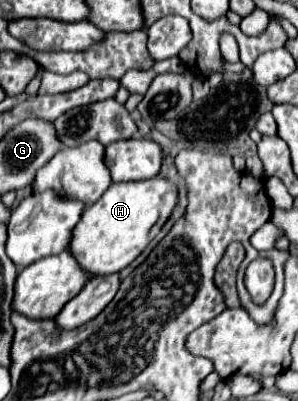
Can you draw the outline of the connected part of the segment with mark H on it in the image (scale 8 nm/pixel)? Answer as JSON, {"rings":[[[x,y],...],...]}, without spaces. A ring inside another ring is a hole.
{"rings":[[[157,175],[145,181],[111,183],[105,195],[83,211],[81,221],[73,229],[71,253],[93,275],[109,275],[125,269],[137,259],[151,239],[159,233],[177,205],[177,187]]]}

